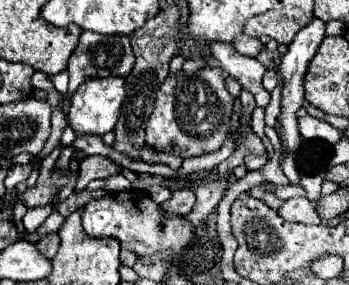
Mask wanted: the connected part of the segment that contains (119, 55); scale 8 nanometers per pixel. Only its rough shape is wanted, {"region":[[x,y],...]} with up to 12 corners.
{"region":[[84,32],[70,56],[68,92],[134,68],[130,38]]}

